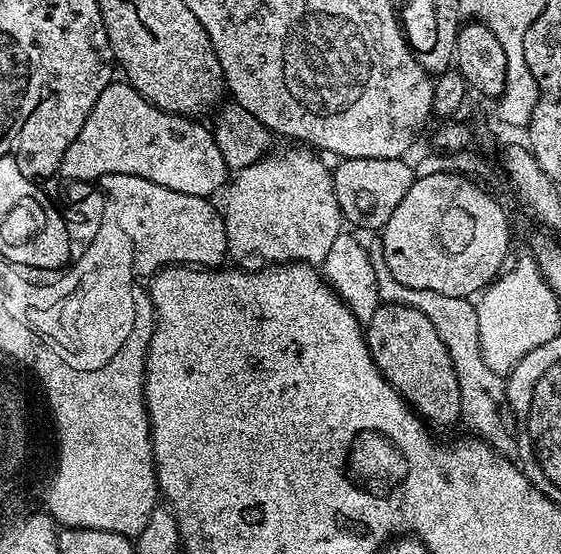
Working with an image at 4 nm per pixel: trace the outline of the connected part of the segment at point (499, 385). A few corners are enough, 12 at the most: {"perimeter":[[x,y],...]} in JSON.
{"perimeter":[[380,232],[354,236],[380,300],[431,319],[459,379],[460,420],[502,457],[517,451],[506,382],[484,361],[467,297],[403,287]]}

